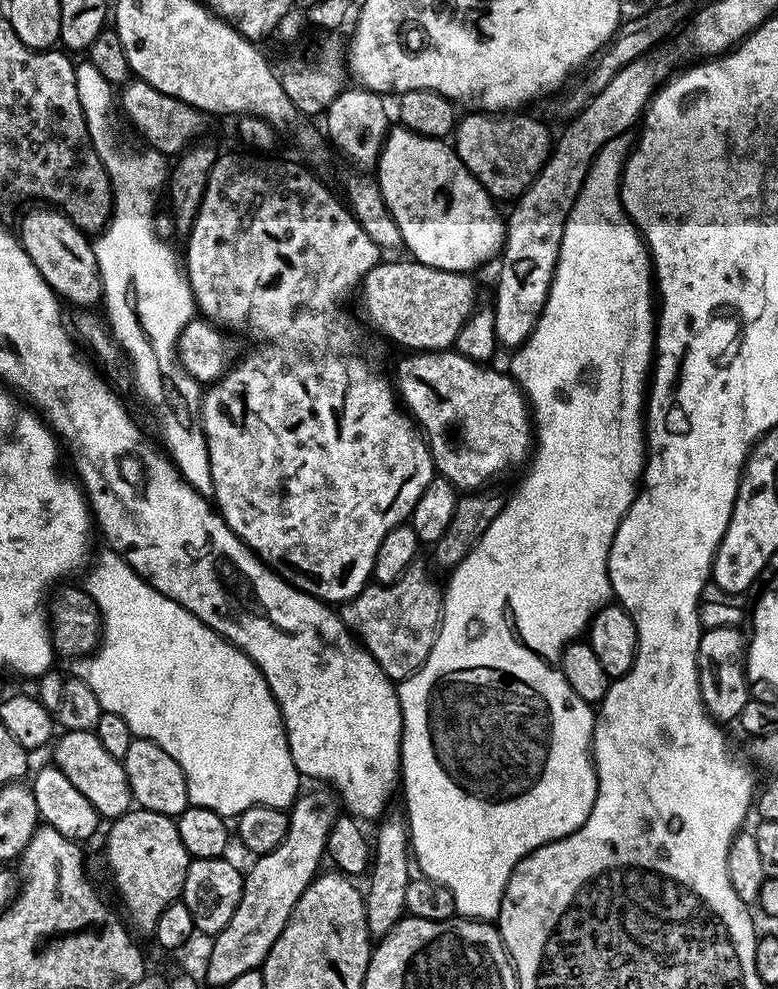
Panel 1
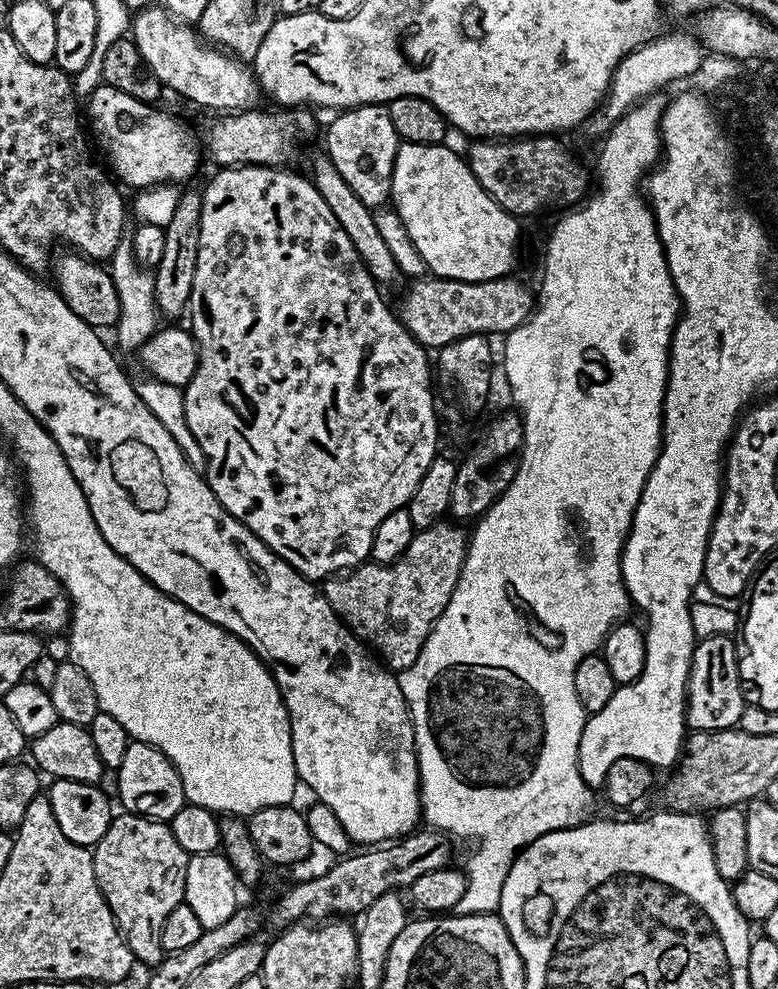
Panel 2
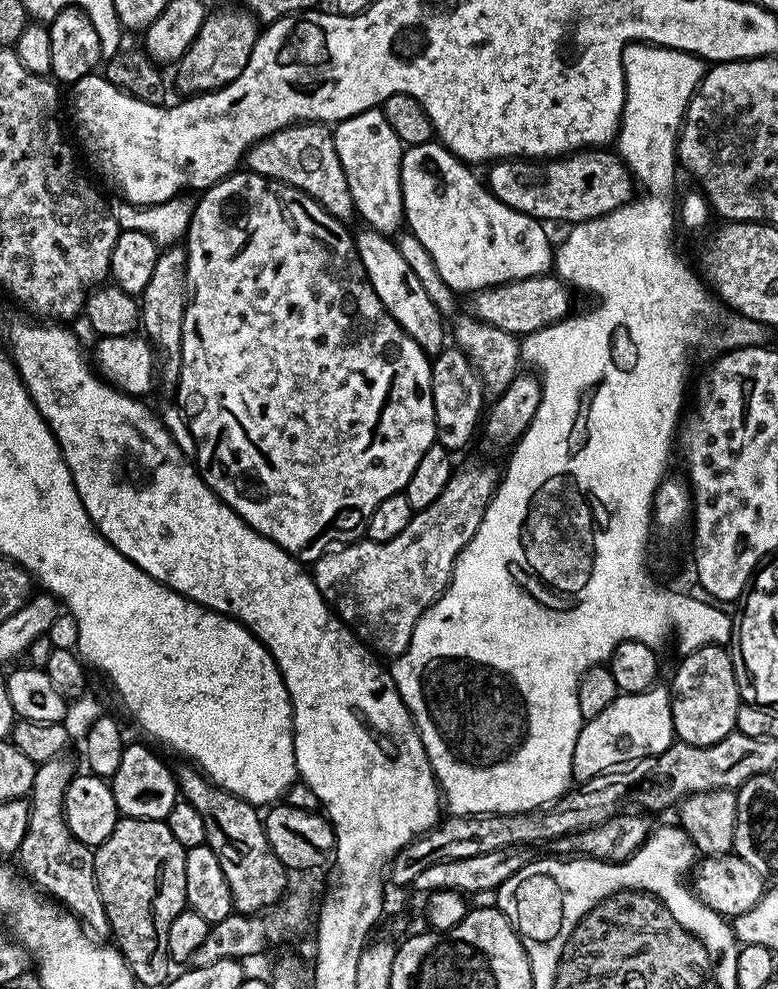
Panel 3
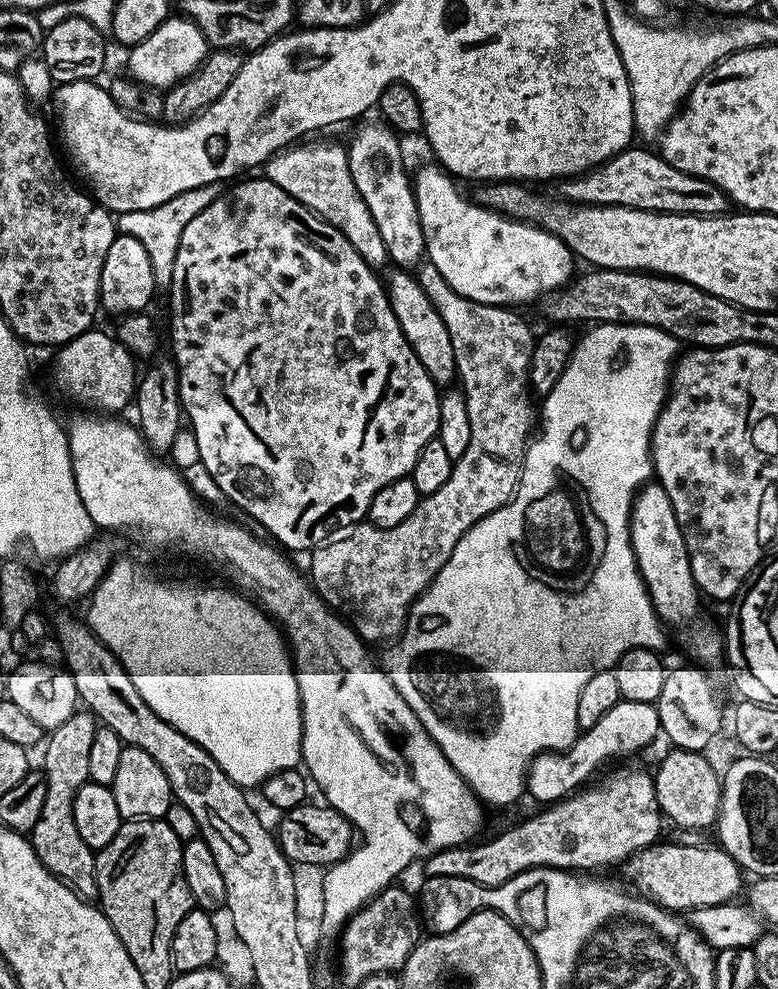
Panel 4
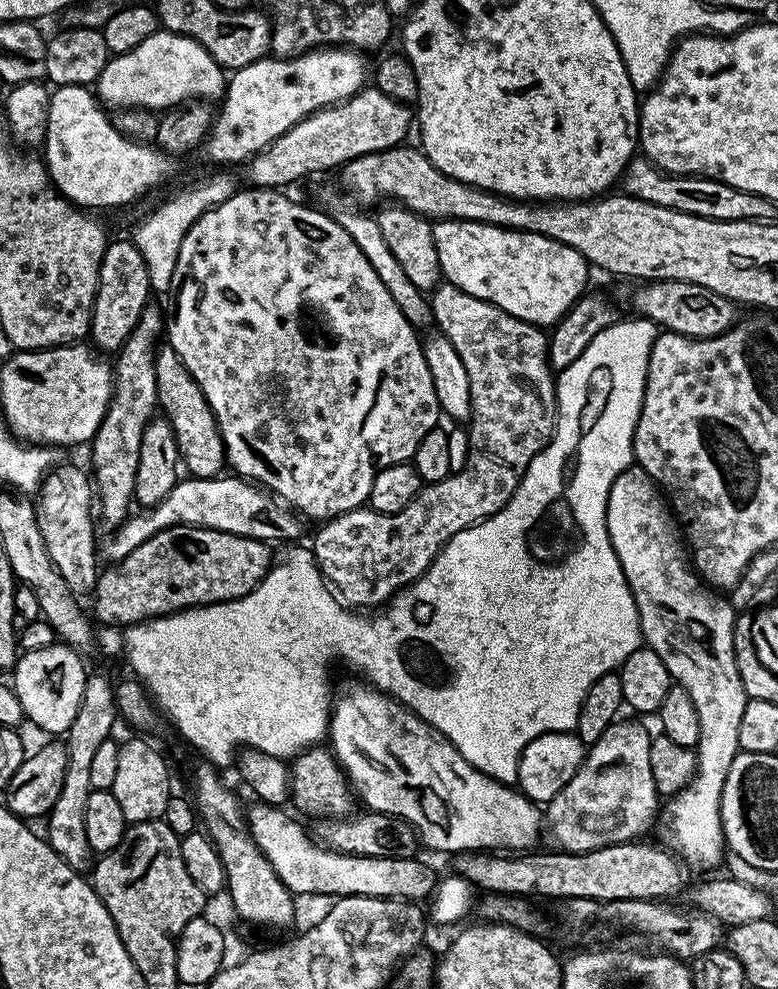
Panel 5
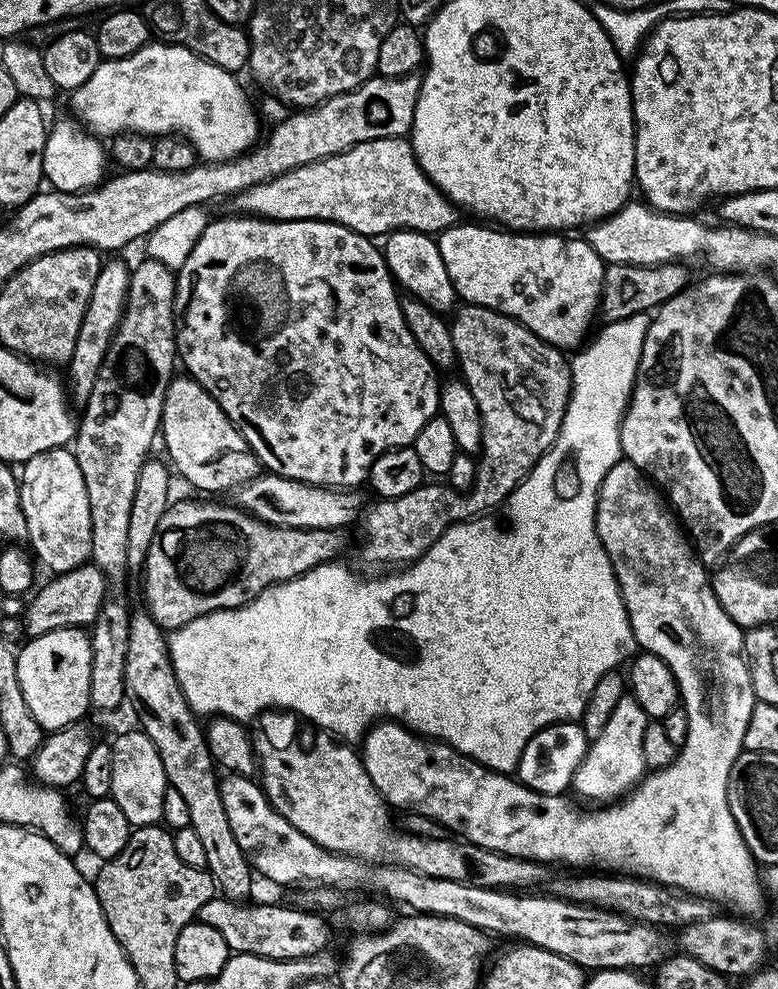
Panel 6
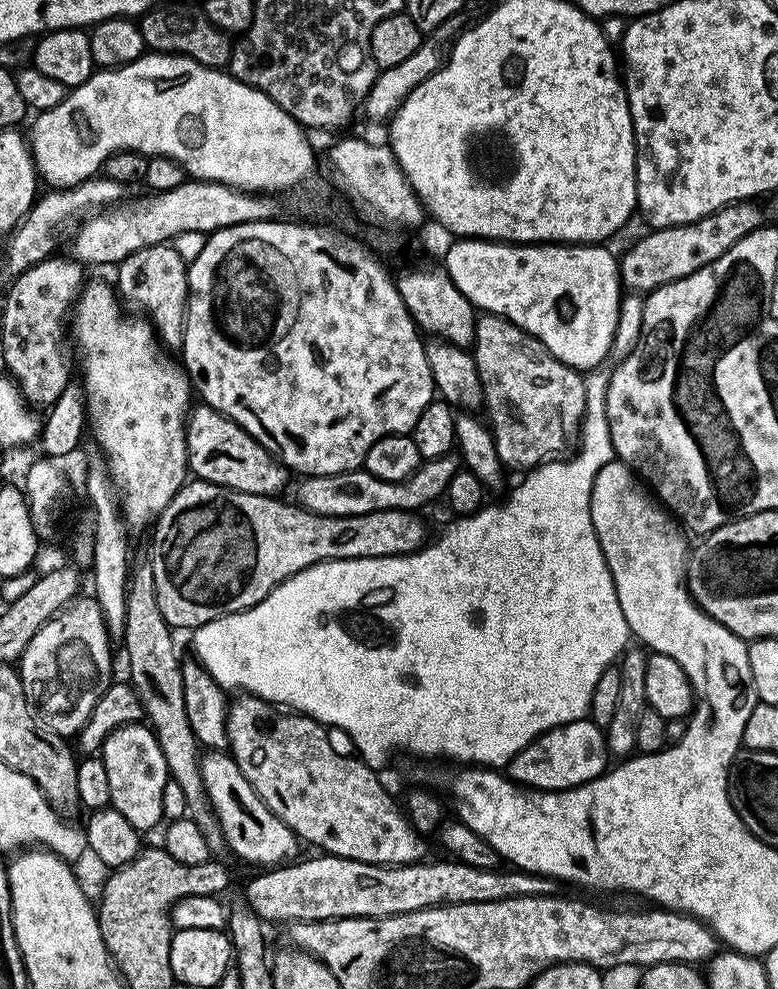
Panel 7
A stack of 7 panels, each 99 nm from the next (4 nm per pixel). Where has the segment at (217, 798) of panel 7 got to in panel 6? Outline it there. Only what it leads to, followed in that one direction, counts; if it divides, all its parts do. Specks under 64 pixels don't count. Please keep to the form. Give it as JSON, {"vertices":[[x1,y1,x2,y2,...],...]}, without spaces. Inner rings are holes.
{"vertices":[[228,774,219,781,219,786,227,821,238,846,253,869,276,884,294,884,308,880,307,883,310,884,341,890,360,888,369,884,372,889,388,896,389,898,386,898,389,901,396,900,406,904,412,907,409,909,415,913,452,917,491,935,510,936,513,940,533,944,536,948,568,957,580,967,588,965,584,929,590,928,590,916,602,916,604,908,568,903,544,894,532,896,536,894,450,882,448,879,434,878,396,865,370,865,367,861,339,856,318,846,282,818,272,808,257,781,247,776]]}

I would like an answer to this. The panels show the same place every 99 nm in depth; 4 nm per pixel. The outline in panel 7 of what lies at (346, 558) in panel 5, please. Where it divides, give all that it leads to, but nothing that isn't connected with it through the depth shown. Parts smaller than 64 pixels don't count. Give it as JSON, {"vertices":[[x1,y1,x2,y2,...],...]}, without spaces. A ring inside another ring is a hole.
{"vertices":[[491,314,481,315,477,319,474,355,484,387,484,408,488,412,492,437,496,439,498,458,505,466,523,470,539,468,549,460,561,459,577,447,586,410,584,376,577,369,554,358,554,354,550,354,550,350,546,350,538,338,514,322]]}

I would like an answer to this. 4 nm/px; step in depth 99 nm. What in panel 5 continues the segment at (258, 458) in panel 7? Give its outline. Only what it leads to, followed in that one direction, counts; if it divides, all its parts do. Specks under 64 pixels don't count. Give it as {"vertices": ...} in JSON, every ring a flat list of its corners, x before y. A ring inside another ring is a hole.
{"vertices":[[167,344,157,349,155,364,156,401,163,417,174,430,185,469,195,478,217,477,226,462,224,444,216,427,215,416,209,410,200,387,193,382,177,352]]}

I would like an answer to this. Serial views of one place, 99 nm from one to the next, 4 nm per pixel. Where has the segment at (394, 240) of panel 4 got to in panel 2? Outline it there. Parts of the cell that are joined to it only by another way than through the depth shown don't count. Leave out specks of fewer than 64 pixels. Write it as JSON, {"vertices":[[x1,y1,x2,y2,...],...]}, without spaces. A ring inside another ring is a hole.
{"vertices":[[359,104,356,108,345,108,332,120,328,128,328,148,326,155,334,162,338,174,346,178,346,186,362,198,367,208,377,209,385,207,389,203,392,194,392,171,396,161,396,152,400,149,401,139,396,135,394,122,390,122,390,114,387,107,382,104]]}

